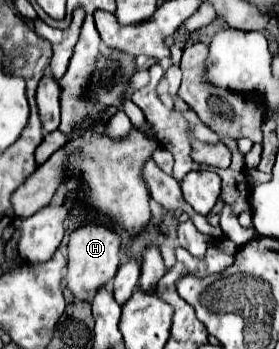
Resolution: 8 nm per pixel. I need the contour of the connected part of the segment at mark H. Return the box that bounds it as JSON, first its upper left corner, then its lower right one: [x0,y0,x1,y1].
[65,223,119,301]

